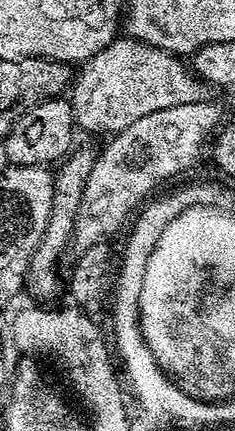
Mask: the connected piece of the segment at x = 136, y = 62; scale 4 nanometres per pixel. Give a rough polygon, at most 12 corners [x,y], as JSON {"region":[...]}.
{"region":[[111,42],[74,75],[80,131],[114,136],[198,102],[176,55]]}

